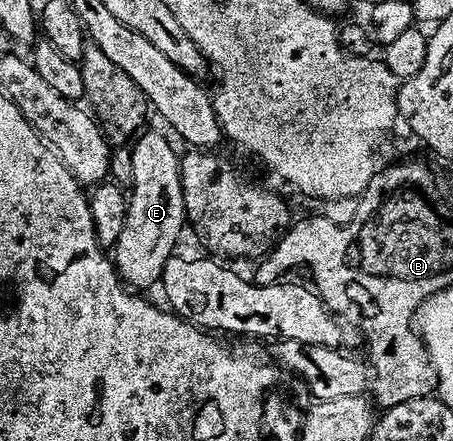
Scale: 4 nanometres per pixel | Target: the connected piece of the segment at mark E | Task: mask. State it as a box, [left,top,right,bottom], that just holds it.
[112,129,187,288]

